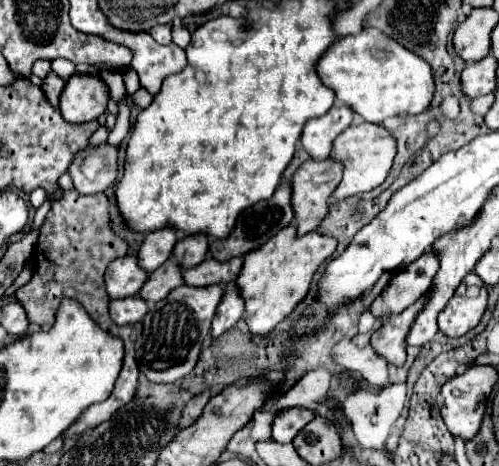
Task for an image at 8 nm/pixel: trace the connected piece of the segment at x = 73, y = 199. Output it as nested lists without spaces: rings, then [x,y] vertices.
[[[62,190],[60,200],[52,202],[32,252],[32,278],[16,292],[16,298],[24,306],[30,322],[48,328],[54,322],[54,310],[58,308],[60,298],[66,296],[78,300],[96,324],[108,328],[110,298],[104,288],[104,270],[110,260],[126,256],[128,252],[128,242],[112,232],[108,208],[110,204],[106,194],[82,196],[74,190]]]

